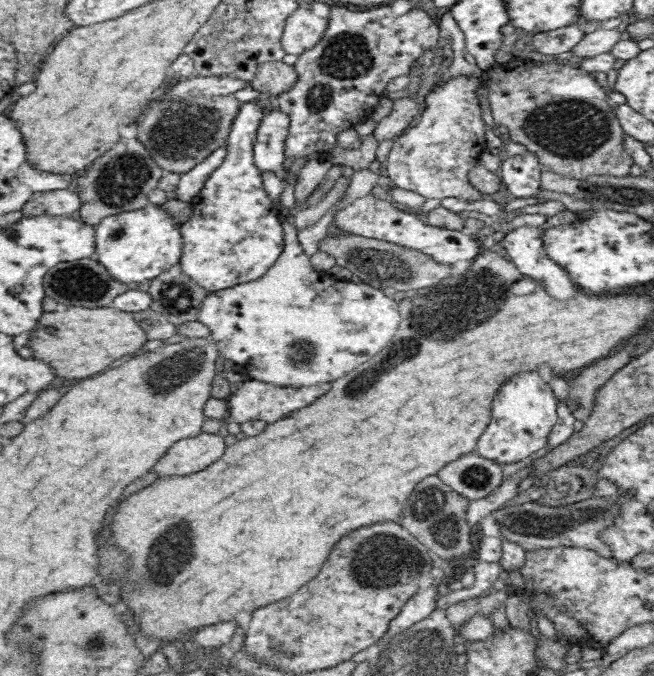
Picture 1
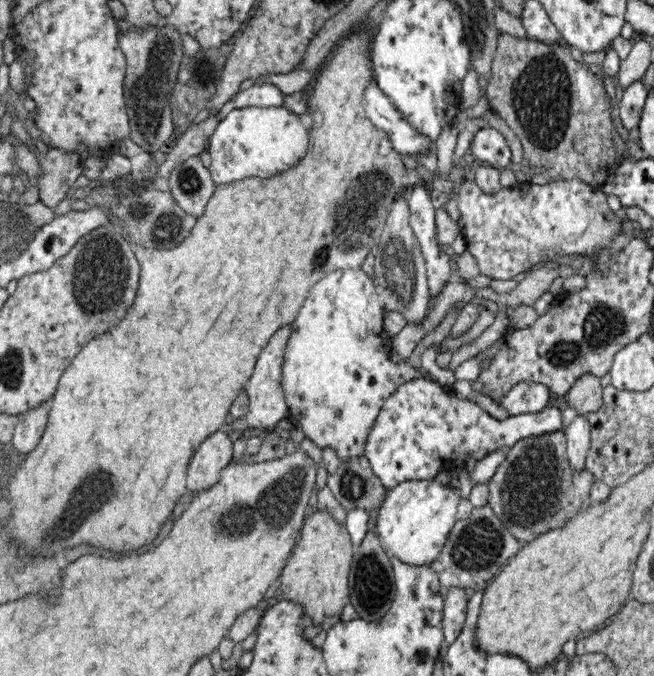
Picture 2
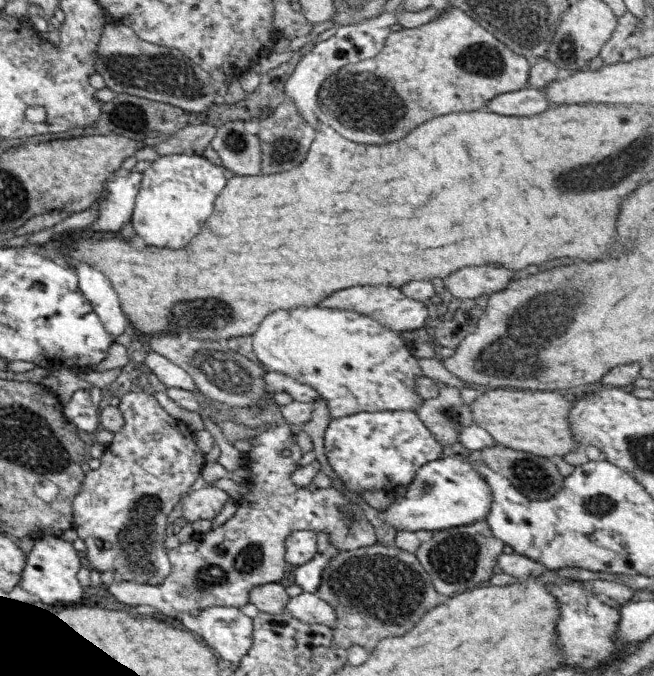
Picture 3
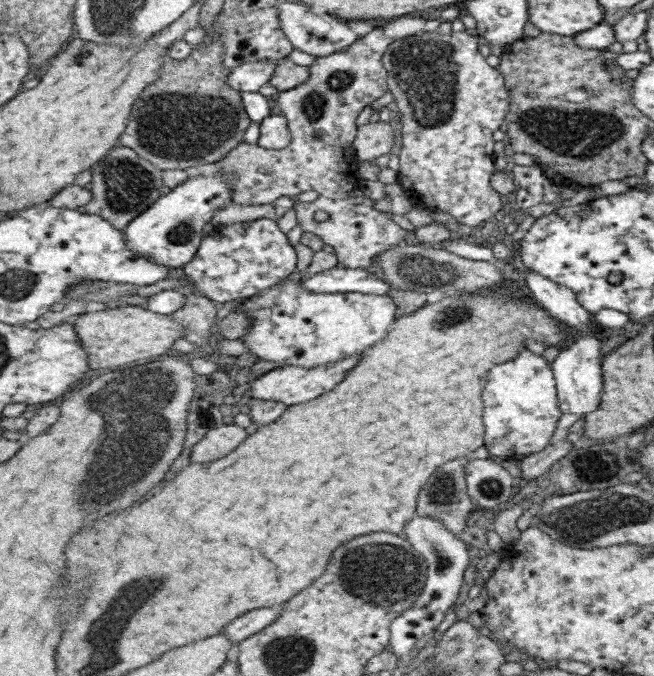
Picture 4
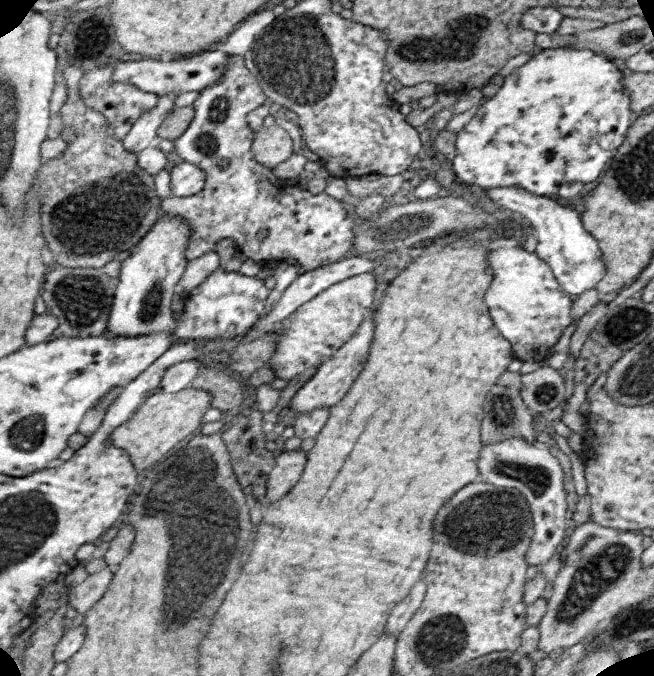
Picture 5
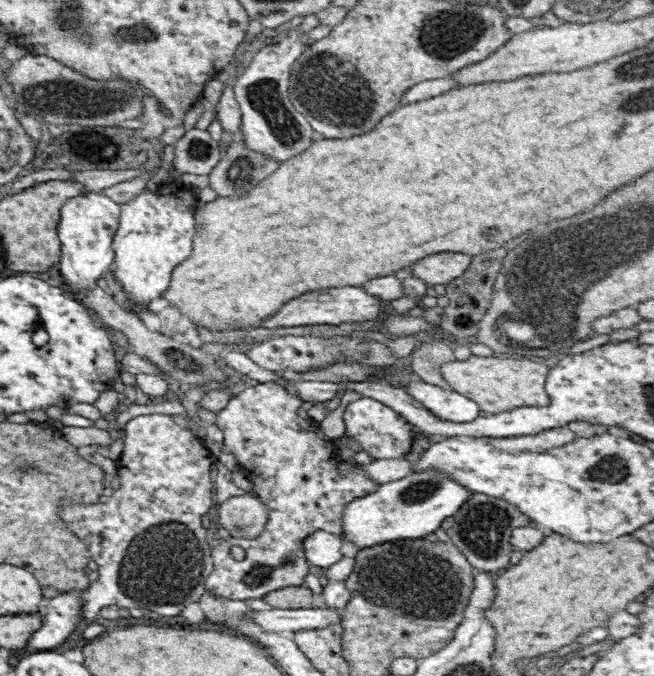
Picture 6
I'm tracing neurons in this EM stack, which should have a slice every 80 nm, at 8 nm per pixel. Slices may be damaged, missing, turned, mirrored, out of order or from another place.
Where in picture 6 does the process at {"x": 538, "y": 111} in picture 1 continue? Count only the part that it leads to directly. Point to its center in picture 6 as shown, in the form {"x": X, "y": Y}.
{"x": 14, "y": 475}

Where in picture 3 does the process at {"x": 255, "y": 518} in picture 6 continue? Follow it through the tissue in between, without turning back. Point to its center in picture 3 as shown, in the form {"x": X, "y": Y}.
{"x": 204, "y": 502}

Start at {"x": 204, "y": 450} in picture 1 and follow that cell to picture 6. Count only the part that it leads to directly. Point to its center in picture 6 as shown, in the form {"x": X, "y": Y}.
{"x": 437, "y": 268}

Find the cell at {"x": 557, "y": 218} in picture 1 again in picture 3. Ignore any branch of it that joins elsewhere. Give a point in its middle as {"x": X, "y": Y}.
{"x": 97, "y": 289}

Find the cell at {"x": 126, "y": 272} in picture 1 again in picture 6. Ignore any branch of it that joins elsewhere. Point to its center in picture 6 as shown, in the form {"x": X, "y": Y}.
{"x": 412, "y": 506}

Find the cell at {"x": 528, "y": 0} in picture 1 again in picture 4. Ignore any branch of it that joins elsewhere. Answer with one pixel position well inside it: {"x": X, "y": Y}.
{"x": 565, "y": 8}

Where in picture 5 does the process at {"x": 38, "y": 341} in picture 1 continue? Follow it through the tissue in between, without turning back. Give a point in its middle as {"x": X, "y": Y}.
{"x": 164, "y": 421}

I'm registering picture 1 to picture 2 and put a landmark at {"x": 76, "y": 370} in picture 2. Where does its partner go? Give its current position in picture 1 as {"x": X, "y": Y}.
{"x": 287, "y": 587}

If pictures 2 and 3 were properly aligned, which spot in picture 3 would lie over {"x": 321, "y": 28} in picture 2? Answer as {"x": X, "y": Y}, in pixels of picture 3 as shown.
{"x": 45, "y": 208}

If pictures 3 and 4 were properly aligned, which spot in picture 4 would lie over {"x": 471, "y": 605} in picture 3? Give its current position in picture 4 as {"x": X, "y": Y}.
{"x": 93, "y": 145}

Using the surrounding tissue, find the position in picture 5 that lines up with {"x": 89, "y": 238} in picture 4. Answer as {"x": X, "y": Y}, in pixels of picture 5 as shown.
{"x": 70, "y": 361}

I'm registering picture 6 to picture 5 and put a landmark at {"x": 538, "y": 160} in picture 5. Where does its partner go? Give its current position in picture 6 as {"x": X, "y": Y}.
{"x": 51, "y": 328}

